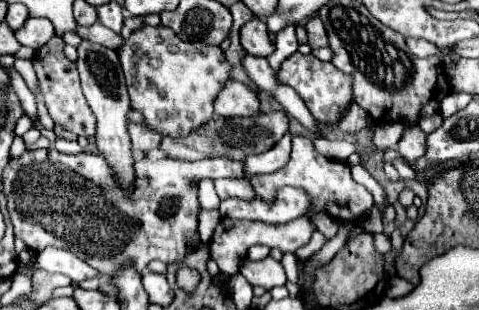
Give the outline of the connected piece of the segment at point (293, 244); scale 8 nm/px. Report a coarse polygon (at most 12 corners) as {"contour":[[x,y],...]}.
{"contour":[[307,216],[273,226],[219,220],[211,258],[227,276],[255,244],[295,252],[315,232]]}

